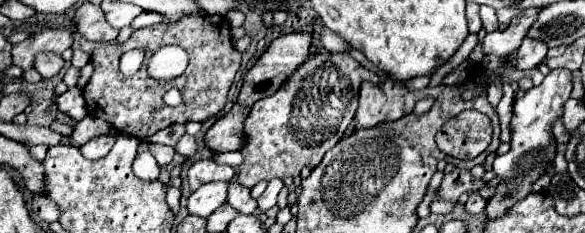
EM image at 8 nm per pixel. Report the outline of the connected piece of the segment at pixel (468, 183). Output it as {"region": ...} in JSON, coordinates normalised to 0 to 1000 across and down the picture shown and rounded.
{"region":[[[776,725],[769,751],[759,751],[752,820],[749,820],[749,854],[752,863],[773,863],[773,871],[779,871],[786,854],[786,837],[807,820],[807,777],[810,768],[807,768],[803,734]]]}

